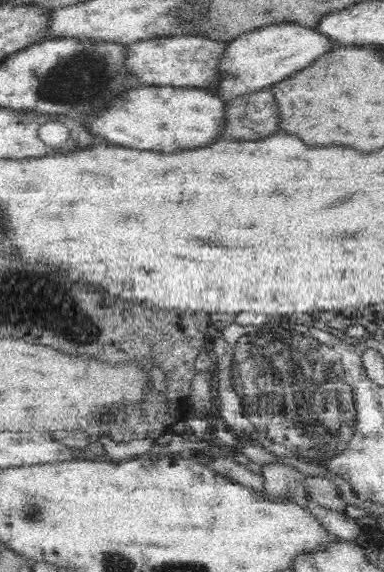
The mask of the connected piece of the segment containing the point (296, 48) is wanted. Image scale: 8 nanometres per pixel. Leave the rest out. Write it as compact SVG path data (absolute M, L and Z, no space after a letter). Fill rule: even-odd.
M280 22L264 26L242 35L229 42L222 61L222 75L210 87L210 91L227 100L274 86L278 81L288 79L296 71L310 67L318 57L339 46L318 27Z

